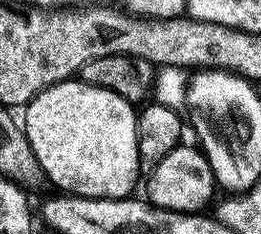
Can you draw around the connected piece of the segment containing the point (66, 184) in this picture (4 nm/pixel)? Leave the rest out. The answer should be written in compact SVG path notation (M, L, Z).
M81 79L60 81L37 93L23 110L22 128L30 139L30 147L34 147L34 155L38 155L38 163L42 163L45 178L68 195L131 198L136 180L142 177L136 138L138 113L135 108L132 110L132 105L122 94Z

